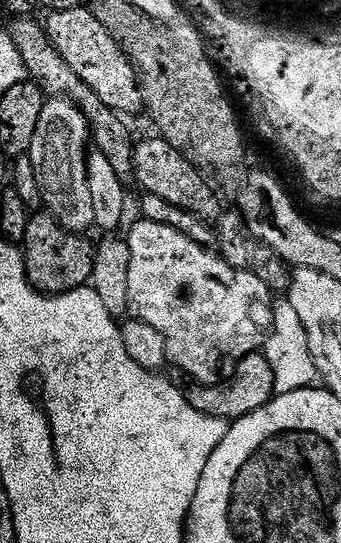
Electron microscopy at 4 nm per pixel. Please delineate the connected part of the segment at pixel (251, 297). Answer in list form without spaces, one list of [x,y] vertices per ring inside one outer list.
[[[144,218],[138,222],[125,235],[129,245],[130,314],[161,333],[167,342],[167,357],[172,368],[180,367],[188,380],[214,384],[223,359],[238,361],[245,355],[256,354],[266,344],[275,325],[273,292],[254,270],[230,267],[218,253],[197,245],[197,241],[185,237],[185,233]]]

